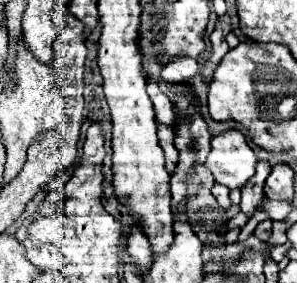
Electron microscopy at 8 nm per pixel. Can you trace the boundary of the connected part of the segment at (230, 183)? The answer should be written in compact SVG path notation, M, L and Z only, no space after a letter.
M224 130L210 142L210 154L204 166L216 182L228 188L240 188L254 174L256 154L240 130Z

